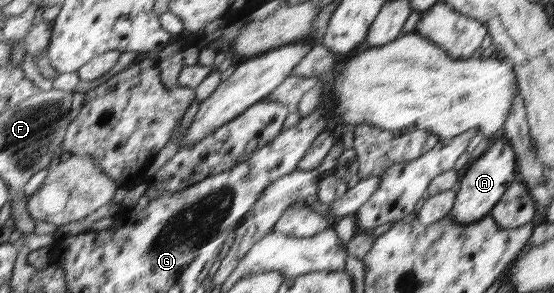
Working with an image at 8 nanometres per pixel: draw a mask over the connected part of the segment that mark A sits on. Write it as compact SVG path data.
M501 134L495 138L493 145L479 158L472 160L462 172L457 198L449 215L451 219L457 224L469 224L483 219L483 216L490 215L497 202L503 198L507 188L518 179L517 168L514 148L510 141Z

